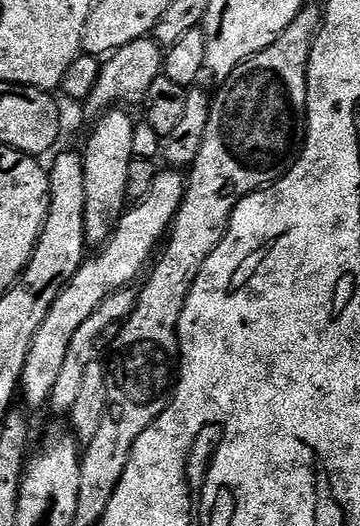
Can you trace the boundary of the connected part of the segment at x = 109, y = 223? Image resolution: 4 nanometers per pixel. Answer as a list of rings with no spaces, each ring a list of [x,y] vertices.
[[[111,109],[97,116],[98,124],[90,131],[90,140],[86,143],[86,151],[81,152],[82,164],[84,165],[84,233],[87,244],[91,248],[101,248],[110,240],[111,233],[116,225],[122,220],[122,212],[127,210],[128,200],[128,165],[136,157],[132,149],[132,133],[136,122],[135,116],[129,115],[126,109]]]

